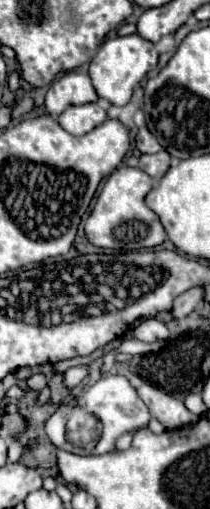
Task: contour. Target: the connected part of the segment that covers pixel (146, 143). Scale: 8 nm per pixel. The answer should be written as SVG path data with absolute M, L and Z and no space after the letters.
M141 128L137 138L135 138L135 144L137 148L143 152L143 154L155 154L161 150L161 144L157 142L157 138L147 130L147 128Z

